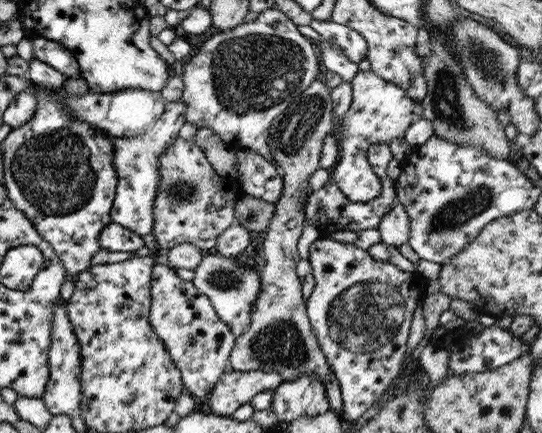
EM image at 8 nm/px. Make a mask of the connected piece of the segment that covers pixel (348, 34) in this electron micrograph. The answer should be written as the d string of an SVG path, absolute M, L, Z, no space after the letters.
M311 19L309 27L325 39L321 44L340 49L349 61L357 64L366 57L365 38L354 29L333 23L331 20L319 21L318 19Z

